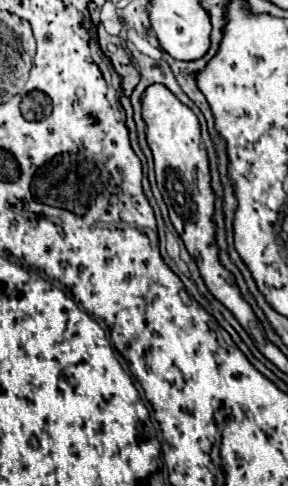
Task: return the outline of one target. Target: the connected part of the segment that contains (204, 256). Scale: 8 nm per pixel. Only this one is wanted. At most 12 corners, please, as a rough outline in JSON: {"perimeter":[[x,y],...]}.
{"perimeter":[[166,86],[142,98],[156,182],[208,290],[256,320],[220,264],[200,122]]}

